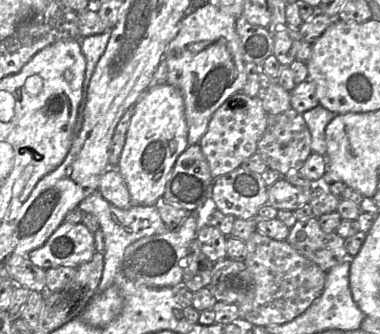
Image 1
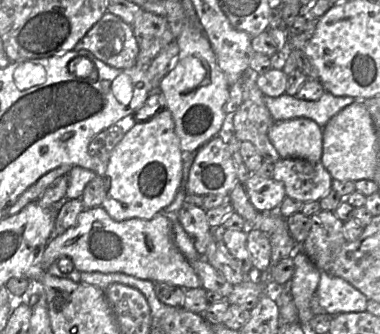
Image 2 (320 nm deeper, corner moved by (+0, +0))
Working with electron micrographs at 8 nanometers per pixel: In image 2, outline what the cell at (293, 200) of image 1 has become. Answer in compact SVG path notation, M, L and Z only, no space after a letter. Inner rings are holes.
M280 158L274 164L273 178L283 184L287 197L303 203L320 201L332 190L333 178L321 160Z

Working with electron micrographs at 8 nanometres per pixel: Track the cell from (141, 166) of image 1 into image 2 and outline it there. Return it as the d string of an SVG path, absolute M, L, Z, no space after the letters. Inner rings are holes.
M165 107L152 118L134 121L113 149L103 176L105 198L101 207L116 221L131 218L150 220L172 203L181 186L183 154L171 112Z

